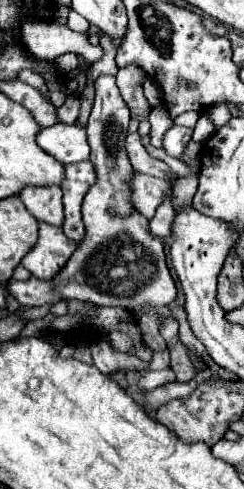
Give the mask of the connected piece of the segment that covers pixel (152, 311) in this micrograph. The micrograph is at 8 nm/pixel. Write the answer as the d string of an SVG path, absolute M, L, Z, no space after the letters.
M100 76L96 82L96 98L92 114L86 126L88 144L92 148L90 160L96 168L98 180L84 196L82 218L86 226L86 238L78 244L66 266L50 280L52 290L64 300L76 298L96 306L120 306L124 310L136 310L148 304L148 312L138 322L144 328L144 340L154 352L164 350L166 342L158 330L158 306L168 306L176 298L176 286L166 266L164 244L160 238L148 232L148 218L138 214L128 198L128 178L132 166L124 148L130 110L120 96L114 76Z

